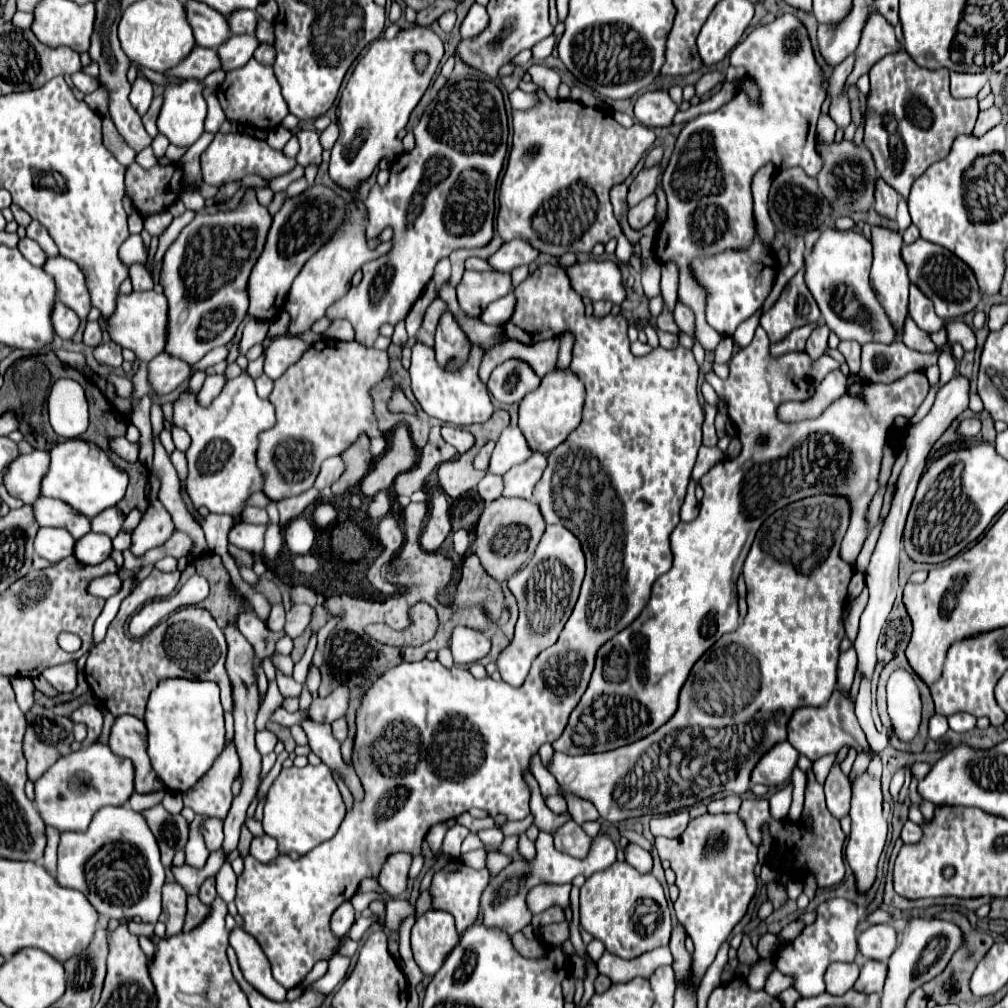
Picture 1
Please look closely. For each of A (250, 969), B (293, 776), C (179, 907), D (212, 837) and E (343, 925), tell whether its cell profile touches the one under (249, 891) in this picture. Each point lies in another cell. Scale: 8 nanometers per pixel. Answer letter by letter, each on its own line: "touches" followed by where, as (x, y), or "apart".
A: touches (265, 956)
B: touches (329, 839)
C: apart
D: apart
E: touches (330, 919)

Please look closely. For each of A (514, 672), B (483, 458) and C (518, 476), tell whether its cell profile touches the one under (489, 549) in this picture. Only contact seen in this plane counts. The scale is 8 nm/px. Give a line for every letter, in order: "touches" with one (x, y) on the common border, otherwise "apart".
A: touches (531, 557)
B: apart
C: touches (517, 497)

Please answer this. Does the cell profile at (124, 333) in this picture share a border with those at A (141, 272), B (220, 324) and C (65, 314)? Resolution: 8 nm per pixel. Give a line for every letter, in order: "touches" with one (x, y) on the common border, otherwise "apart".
A: touches (142, 290)
B: touches (168, 320)
C: apart

